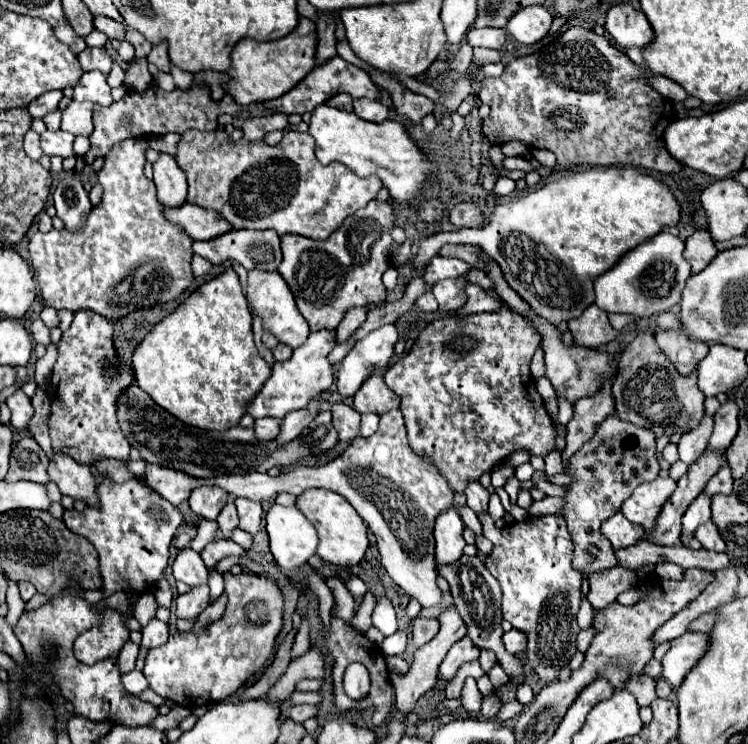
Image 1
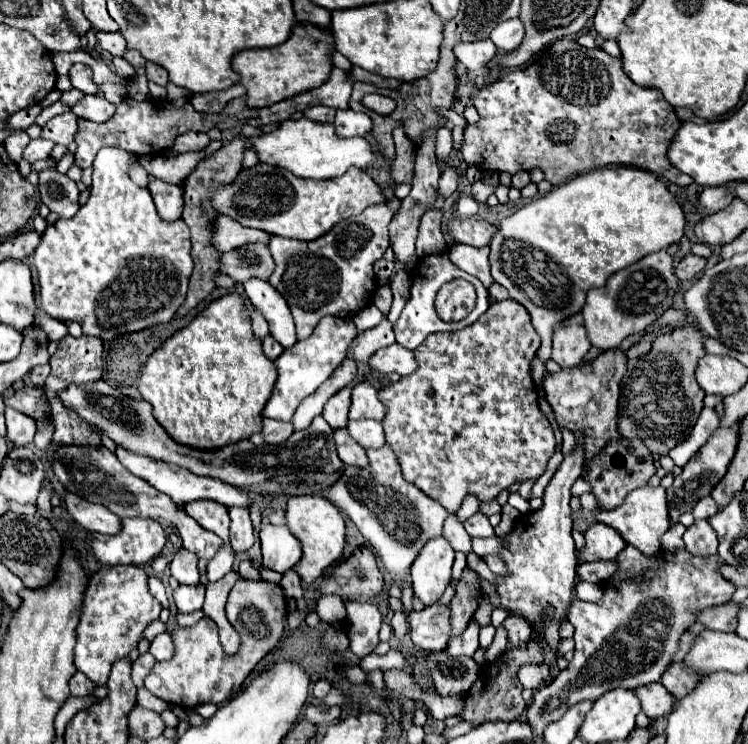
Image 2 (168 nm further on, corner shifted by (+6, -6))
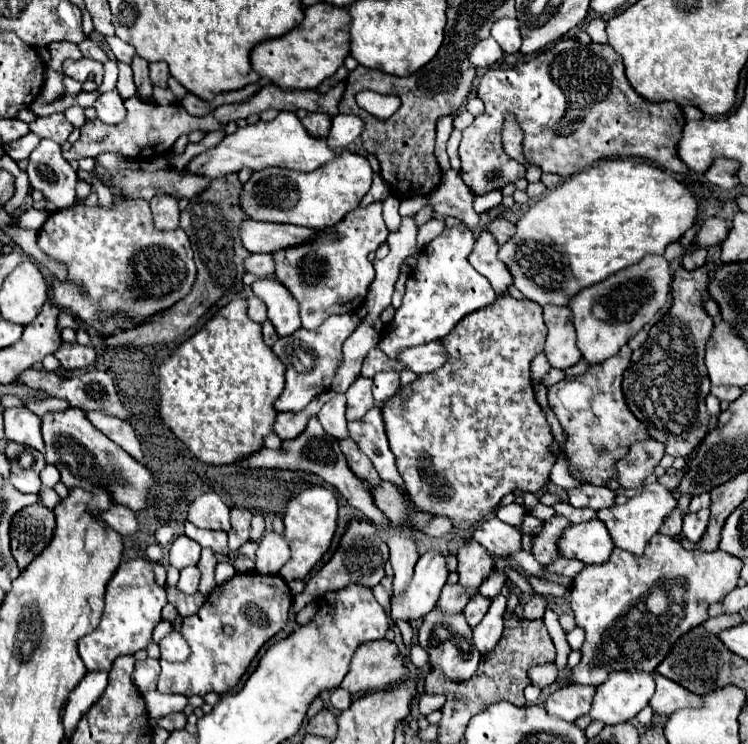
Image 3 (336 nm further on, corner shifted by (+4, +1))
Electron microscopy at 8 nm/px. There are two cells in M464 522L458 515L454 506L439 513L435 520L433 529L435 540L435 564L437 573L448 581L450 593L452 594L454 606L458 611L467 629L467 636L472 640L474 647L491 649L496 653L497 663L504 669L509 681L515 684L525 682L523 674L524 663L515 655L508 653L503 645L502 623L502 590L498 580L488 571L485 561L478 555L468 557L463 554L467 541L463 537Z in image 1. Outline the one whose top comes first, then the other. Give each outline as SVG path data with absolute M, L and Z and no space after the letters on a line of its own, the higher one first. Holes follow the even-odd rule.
M454 506L437 515L433 529L435 564L450 564L460 559L467 545L463 537L464 528L464 522Z
M461 555L460 559L450 564L437 564L437 573L448 581L450 593L452 594L454 606L458 611L467 629L467 636L472 640L474 647L491 649L496 653L497 663L504 669L509 681L515 684L525 682L523 674L524 663L515 655L508 653L503 645L502 623L502 590L498 580L488 571L485 561L478 555L468 557Z

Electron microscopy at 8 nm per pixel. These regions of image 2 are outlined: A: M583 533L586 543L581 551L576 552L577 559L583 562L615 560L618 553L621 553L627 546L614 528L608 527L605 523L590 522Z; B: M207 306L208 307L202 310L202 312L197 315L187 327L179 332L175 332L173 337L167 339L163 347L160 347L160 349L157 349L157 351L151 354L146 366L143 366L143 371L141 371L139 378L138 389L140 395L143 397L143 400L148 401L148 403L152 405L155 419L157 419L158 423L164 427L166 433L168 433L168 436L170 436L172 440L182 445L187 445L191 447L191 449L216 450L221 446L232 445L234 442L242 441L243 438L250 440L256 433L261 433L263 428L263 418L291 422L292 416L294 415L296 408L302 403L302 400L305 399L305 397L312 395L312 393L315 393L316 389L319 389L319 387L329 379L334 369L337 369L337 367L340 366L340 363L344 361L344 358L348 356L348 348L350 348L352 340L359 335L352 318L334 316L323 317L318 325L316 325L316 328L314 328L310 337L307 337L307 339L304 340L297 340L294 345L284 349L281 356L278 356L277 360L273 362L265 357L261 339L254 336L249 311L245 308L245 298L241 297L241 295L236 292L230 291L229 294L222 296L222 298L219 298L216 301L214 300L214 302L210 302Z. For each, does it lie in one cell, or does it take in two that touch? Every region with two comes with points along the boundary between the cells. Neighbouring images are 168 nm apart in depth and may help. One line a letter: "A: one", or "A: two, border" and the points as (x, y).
A: one
B: two, border (274, 362), (277, 377), (269, 399), (263, 406), (263, 417)

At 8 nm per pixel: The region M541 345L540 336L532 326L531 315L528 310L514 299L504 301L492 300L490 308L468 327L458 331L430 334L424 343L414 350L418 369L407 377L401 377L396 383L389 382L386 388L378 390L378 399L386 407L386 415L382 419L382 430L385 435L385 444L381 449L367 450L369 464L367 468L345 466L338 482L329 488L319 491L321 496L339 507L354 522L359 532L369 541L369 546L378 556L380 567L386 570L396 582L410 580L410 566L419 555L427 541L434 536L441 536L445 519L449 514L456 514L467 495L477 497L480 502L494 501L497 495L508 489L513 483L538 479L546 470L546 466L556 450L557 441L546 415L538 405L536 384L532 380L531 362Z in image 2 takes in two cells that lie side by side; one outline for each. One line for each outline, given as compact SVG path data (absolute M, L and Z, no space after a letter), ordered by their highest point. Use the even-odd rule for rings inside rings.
M514 299L504 301L492 300L490 308L468 327L458 331L430 334L424 343L414 350L418 369L407 377L401 377L396 383L389 382L386 388L378 390L378 399L386 407L386 415L382 419L382 430L385 435L385 444L392 449L400 463L404 480L425 493L430 499L437 501L449 514L456 514L467 495L477 497L480 502L494 501L497 495L508 489L513 483L538 479L546 470L546 466L556 450L557 441L546 415L538 405L536 384L532 380L531 362L541 345L540 336L532 326L531 315L528 310Z
M388 444L381 449L367 450L367 456L367 468L345 466L338 482L319 493L354 522L377 554L382 569L396 582L410 580L410 566L414 559L427 541L441 536L449 513L437 501L404 480L400 463Z

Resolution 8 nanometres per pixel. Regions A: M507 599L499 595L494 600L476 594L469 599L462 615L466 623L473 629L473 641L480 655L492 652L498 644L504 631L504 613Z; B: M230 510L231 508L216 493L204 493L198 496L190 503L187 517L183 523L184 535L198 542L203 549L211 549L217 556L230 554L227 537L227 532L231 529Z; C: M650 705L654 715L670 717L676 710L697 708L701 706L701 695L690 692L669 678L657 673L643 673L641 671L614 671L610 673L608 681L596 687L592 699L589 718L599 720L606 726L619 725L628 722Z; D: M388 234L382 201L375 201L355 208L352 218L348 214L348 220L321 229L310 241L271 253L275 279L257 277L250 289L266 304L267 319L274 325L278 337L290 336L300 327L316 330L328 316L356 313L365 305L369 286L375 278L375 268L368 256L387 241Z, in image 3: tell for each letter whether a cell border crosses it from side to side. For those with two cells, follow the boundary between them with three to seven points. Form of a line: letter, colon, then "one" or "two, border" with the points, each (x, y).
A: two, border (491, 601), (487, 611), (473, 629)
B: two, border (186, 519), (200, 527), (219, 529), (226, 532)
C: two, border (654, 673), (654, 692), (648, 700), (649, 704)
D: two, border (275, 279), (284, 286), (296, 301), (301, 326)

